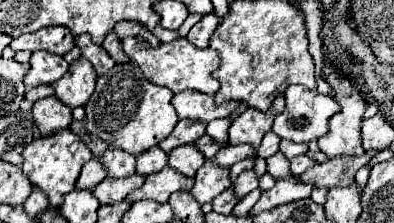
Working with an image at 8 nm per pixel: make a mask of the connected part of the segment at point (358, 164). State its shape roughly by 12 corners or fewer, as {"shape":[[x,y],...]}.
{"shape":[[375,151],[337,157],[299,175],[313,187],[349,187]]}

